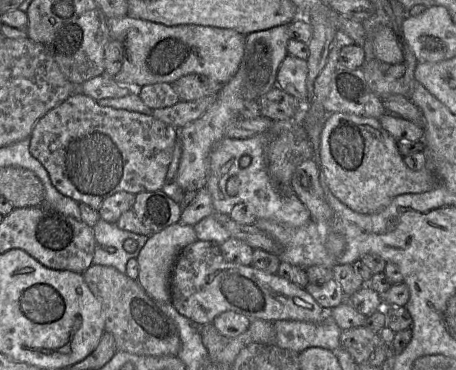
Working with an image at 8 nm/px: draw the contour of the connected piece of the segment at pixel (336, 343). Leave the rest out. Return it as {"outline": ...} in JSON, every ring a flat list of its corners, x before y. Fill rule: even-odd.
{"outline":[[330,312,318,323,296,320,277,320,273,322,274,344,299,354,309,347,323,347,335,351,341,347,341,328]]}

